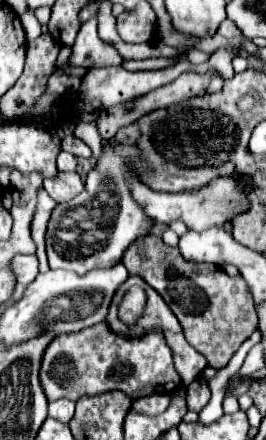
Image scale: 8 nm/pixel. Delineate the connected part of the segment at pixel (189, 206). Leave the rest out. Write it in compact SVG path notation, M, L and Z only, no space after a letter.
M129 177L129 183L131 183L133 199L141 205L143 213L149 219L159 223L171 223L175 219L181 219L189 229L195 229L195 231L201 231L213 225L225 225L247 207L247 199L245 199L247 183L239 179L215 179L205 187L201 187L199 191L183 191L183 193L157 193L133 177Z

